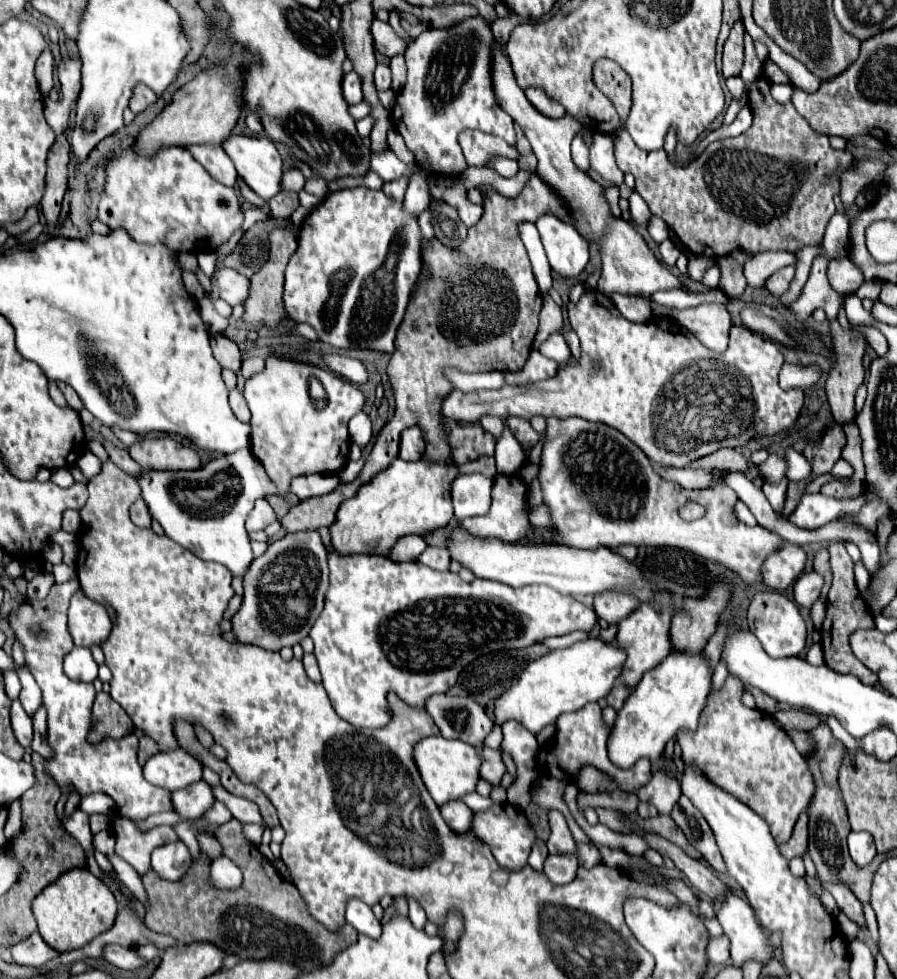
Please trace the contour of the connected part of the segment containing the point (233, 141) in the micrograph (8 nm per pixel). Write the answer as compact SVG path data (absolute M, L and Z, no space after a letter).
M232 135L222 143L228 157L234 161L238 175L262 199L280 193L282 157L268 137L238 137Z

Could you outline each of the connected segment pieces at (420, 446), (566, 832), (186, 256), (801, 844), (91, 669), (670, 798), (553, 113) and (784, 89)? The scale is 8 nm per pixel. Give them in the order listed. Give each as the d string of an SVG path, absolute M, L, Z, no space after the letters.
M418 425L408 427L402 433L402 441L400 441L400 459L404 461L420 461L424 455L424 437L422 437L422 429Z
M560 811L548 813L548 825L550 825L550 837L548 837L548 851L550 853L576 853L576 843L572 839L572 833L566 825L566 819Z
M182 251L182 255L178 255L178 261L180 261L180 267L184 271L196 271L198 269L198 261L196 261L196 255L194 253Z
M802 813L800 819L796 821L796 827L794 827L794 833L792 833L790 841L780 845L780 853L786 859L792 859L792 857L804 855L806 847L808 847L808 815Z
M74 647L64 657L64 673L72 681L92 683L96 679L96 675L98 675L98 663L94 661L88 647Z
M656 771L652 779L638 787L634 793L640 797L640 801L652 803L660 815L670 815L674 803L680 797L680 783L666 771Z
M530 87L530 89L526 89L526 97L528 97L528 101L530 101L542 115L546 115L546 117L550 117L550 119L562 119L562 115L566 115L566 109L564 109L560 103L550 101L550 99L544 95L542 89Z
M772 85L772 97L778 103L786 103L792 97L792 89L794 89L792 85Z

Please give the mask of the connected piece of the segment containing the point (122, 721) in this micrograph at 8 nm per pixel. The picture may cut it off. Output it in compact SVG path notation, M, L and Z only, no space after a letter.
M104 691L96 693L96 701L94 701L94 731L98 735L110 735L110 737L124 737L128 733L132 733L132 721L130 717L124 713L124 709Z

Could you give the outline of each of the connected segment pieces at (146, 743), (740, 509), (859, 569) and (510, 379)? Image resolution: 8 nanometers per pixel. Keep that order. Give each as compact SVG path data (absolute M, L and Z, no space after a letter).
M142 737L140 739L140 763L144 763L148 757L152 757L159 752L159 747L152 741L150 737Z
M742 501L736 503L736 515L738 515L738 519L744 521L746 525L756 525L756 517L752 515L752 511L750 511Z
M856 563L854 571L856 571L856 585L858 585L858 591L864 593L864 591L866 591L866 585L870 583L870 573L866 571L866 567L864 567L862 563Z
M534 349L530 353L530 359L524 365L524 369L520 369L516 373L504 373L504 375L506 375L508 385L524 385L530 381L553 377L558 367L559 365L554 360L542 355L538 349Z

